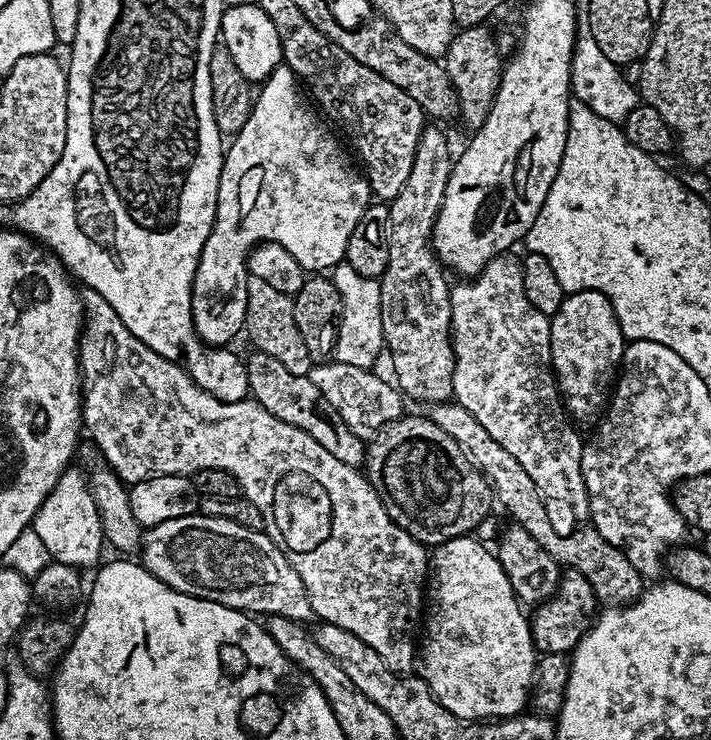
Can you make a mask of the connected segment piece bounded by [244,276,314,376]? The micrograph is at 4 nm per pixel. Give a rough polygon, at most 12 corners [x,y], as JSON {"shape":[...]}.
{"shape":[[248,277],[252,348],[307,376],[314,365],[292,297]]}

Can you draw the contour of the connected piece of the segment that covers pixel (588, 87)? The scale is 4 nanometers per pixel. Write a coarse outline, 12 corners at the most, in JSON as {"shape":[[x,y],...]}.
{"shape":[[577,13],[571,95],[622,124],[640,103],[640,61],[606,58]]}

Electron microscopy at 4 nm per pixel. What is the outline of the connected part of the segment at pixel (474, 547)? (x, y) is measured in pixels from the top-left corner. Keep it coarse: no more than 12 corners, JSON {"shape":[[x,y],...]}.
{"shape":[[495,551],[430,552],[418,672],[459,720],[525,711],[538,653]]}

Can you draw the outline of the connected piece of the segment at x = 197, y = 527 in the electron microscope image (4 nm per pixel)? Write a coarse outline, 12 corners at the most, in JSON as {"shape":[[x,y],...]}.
{"shape":[[193,514],[147,529],[142,563],[182,594],[313,619],[264,531]]}

